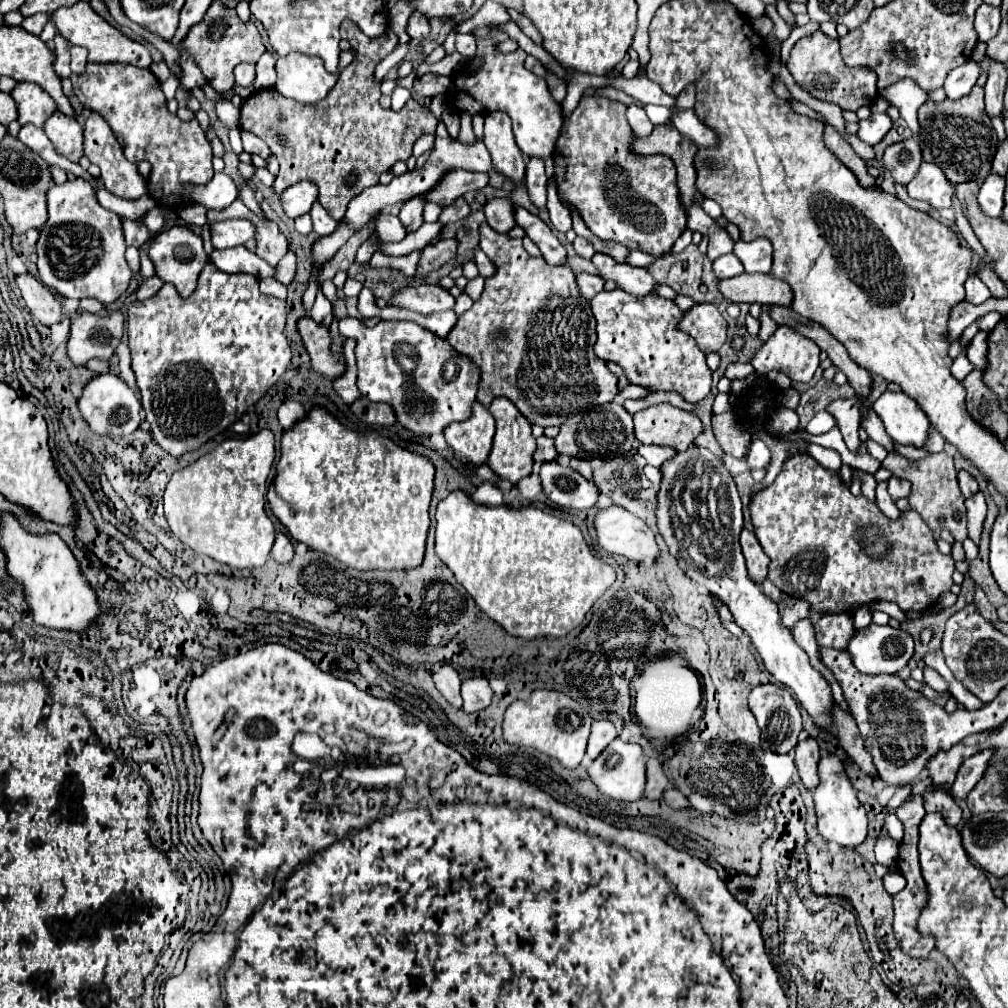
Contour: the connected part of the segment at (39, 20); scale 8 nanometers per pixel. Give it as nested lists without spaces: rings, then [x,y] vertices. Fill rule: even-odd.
[[[37,13],[37,15],[25,17],[23,23],[21,23],[21,27],[23,27],[25,31],[33,33],[33,35],[41,35],[41,31],[43,31],[43,27],[45,27],[47,21],[49,21],[49,15],[45,15],[45,13]]]

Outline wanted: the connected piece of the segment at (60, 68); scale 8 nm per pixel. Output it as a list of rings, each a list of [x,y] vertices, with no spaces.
[[[55,35],[55,49],[57,49],[57,75],[59,77],[69,77],[71,71],[69,71],[69,49],[71,49],[71,43],[67,43],[61,35]]]

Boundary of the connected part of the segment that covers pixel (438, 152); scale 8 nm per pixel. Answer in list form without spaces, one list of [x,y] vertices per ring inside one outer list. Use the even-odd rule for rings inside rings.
[[[439,123],[437,125],[437,131],[435,131],[435,147],[427,159],[427,163],[419,169],[413,169],[413,171],[407,171],[405,175],[401,177],[393,177],[393,181],[389,185],[373,185],[365,191],[361,191],[357,197],[353,197],[349,201],[349,207],[345,211],[345,217],[341,219],[341,227],[337,227],[337,231],[333,231],[333,235],[325,235],[321,239],[317,239],[311,247],[311,257],[313,257],[313,267],[319,271],[323,267],[323,263],[327,259],[331,259],[343,245],[345,241],[357,233],[359,229],[363,229],[369,219],[373,219],[373,215],[377,215],[377,211],[383,211],[385,207],[391,207],[391,205],[397,205],[397,203],[403,203],[409,199],[409,195],[421,195],[429,189],[433,189],[449,171],[453,169],[465,169],[465,171],[489,171],[491,169],[491,155],[487,151],[487,147],[483,145],[483,141],[475,141],[471,145],[467,143],[461,143],[459,139],[453,139],[445,125]]]

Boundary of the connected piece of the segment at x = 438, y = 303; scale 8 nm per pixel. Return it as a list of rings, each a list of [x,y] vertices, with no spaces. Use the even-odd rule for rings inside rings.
[[[417,285],[403,291],[403,309],[431,315],[437,311],[453,309],[455,299],[449,291],[445,291],[441,285]]]

